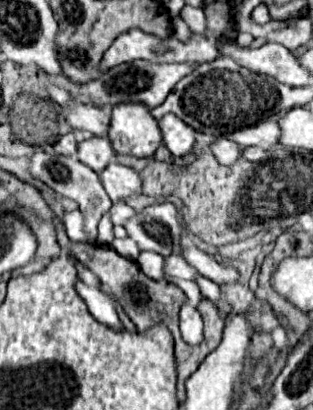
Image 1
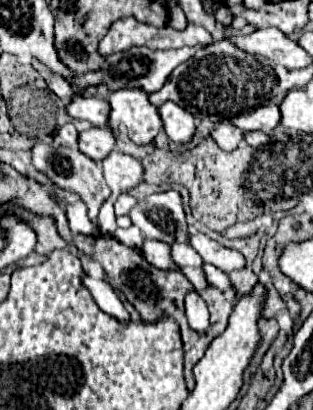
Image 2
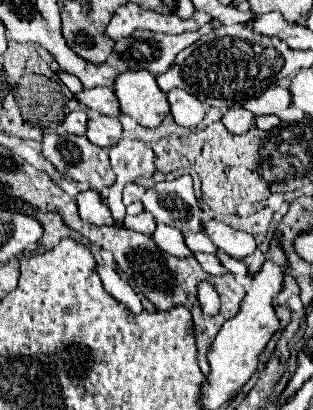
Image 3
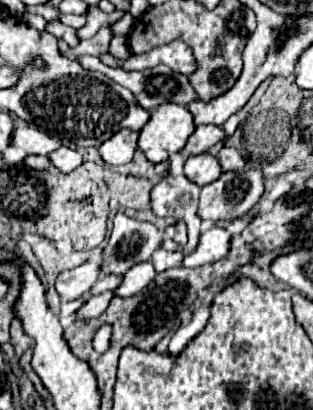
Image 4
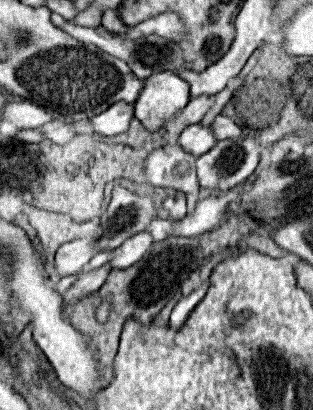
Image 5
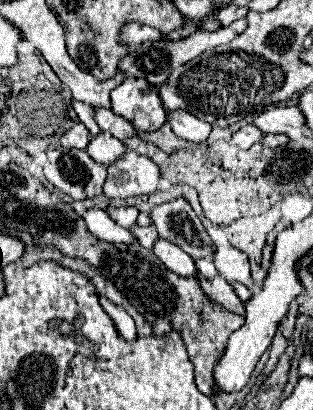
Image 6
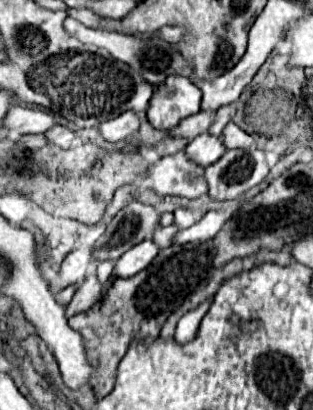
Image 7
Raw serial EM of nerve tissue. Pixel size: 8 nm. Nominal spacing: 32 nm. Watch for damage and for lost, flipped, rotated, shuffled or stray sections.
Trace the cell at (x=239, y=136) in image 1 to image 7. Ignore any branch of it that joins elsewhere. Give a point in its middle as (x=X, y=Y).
(x=28, y=121)

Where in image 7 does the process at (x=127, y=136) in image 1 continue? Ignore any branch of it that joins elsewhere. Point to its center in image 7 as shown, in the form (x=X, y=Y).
(x=163, y=112)

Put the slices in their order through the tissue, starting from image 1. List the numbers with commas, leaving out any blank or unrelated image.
1, 2, 3, 4, 5, 6, 7

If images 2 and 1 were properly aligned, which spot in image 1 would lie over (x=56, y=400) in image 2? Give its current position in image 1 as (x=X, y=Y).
(x=48, y=409)

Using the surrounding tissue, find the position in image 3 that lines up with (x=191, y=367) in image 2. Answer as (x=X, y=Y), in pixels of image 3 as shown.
(x=202, y=351)

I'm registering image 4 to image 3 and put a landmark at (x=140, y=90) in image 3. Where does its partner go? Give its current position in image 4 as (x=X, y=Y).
(x=167, y=127)

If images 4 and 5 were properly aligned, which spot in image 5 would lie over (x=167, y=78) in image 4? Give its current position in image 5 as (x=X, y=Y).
(x=162, y=48)

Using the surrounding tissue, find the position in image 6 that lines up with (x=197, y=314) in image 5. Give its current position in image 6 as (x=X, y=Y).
(x=106, y=322)

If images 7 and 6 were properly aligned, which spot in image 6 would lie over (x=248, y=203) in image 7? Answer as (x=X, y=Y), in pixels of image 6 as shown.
(x=64, y=203)

